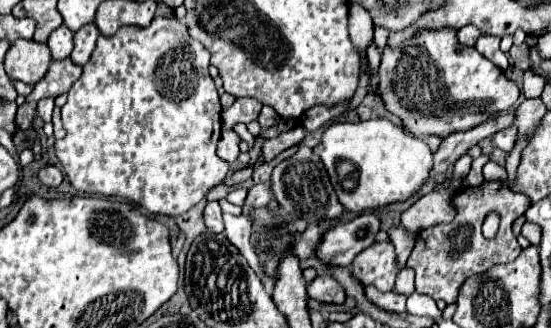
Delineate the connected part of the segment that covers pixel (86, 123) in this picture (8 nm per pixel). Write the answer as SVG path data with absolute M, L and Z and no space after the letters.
M155 17L149 27L123 27L113 37L101 35L81 77L61 107L65 137L55 141L55 155L79 193L127 199L153 215L179 217L205 193L223 183L229 163L217 155L221 105L207 71L209 53L191 39L187 25L175 17Z

